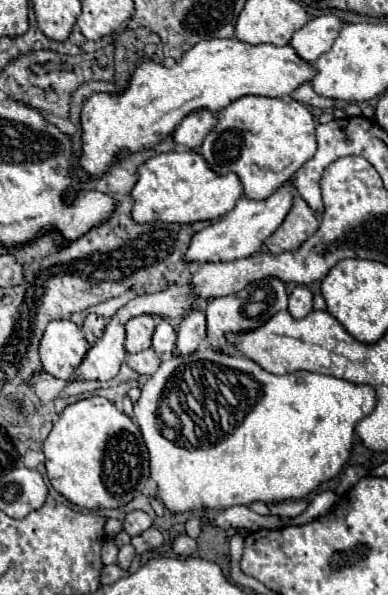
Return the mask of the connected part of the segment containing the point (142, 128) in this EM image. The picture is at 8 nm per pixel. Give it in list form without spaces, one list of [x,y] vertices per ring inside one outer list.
[[[206,39],[196,43],[182,61],[174,67],[160,63],[142,63],[130,77],[130,83],[122,95],[94,93],[82,109],[82,157],[78,175],[100,177],[114,159],[124,151],[140,151],[154,147],[166,135],[170,135],[178,123],[192,111],[210,109],[220,111],[228,103],[244,95],[264,97],[288,97],[300,85],[312,81],[316,67],[290,47],[278,47],[270,43],[250,45],[232,39]]]

